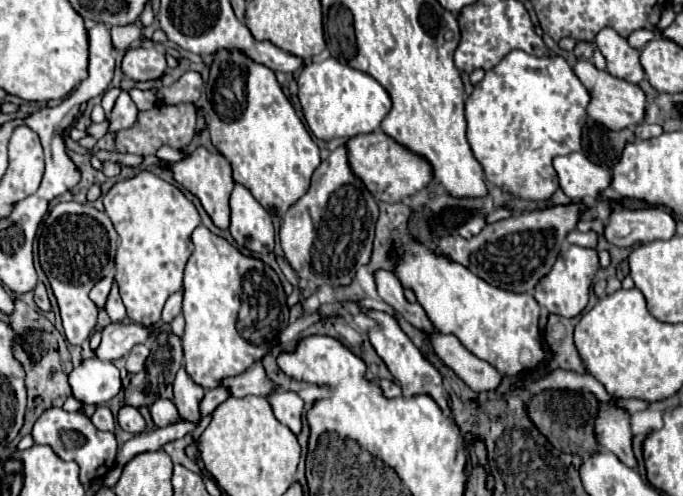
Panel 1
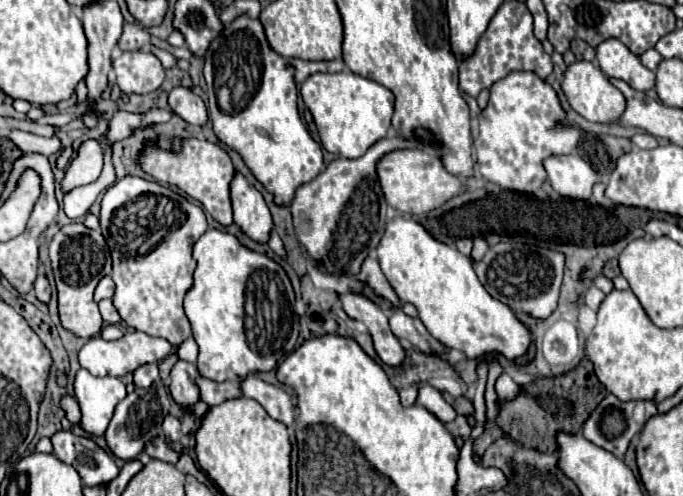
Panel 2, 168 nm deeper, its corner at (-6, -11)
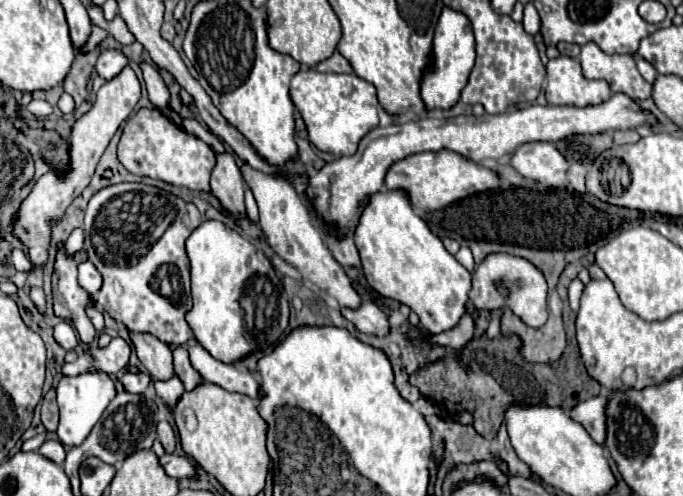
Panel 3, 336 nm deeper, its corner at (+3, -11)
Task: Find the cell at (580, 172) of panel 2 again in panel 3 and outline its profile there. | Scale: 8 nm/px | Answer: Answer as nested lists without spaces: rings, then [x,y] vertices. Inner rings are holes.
[[[528,142],[510,154],[510,164],[526,178],[548,188],[566,186],[568,164],[550,142]]]

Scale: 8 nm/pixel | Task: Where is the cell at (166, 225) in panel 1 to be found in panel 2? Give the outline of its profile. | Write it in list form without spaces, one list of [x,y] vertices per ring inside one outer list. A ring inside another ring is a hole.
[[[125,176],[105,192],[99,218],[101,218],[101,232],[107,238],[113,258],[111,278],[117,286],[113,304],[121,314],[123,322],[149,336],[167,338],[173,346],[181,344],[185,338],[191,336],[191,326],[183,312],[183,296],[193,282],[193,270],[195,270],[193,244],[199,240],[201,234],[207,232],[207,220],[203,210],[197,204],[183,198],[181,194],[175,194],[173,190],[161,186],[159,182],[145,180],[139,176]]]

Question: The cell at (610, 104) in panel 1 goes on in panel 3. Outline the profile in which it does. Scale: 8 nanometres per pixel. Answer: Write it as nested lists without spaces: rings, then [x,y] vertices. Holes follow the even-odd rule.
[[[558,56],[546,64],[546,100],[552,106],[590,106],[610,98],[606,80],[588,80],[582,76],[580,62],[570,56]]]

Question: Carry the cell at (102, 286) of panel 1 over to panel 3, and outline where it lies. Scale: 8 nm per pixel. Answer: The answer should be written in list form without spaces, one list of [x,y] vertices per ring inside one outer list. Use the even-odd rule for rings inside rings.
[[[90,260],[78,264],[78,282],[80,286],[88,292],[88,294],[96,294],[102,286],[102,276],[100,272],[94,268],[94,264]]]

